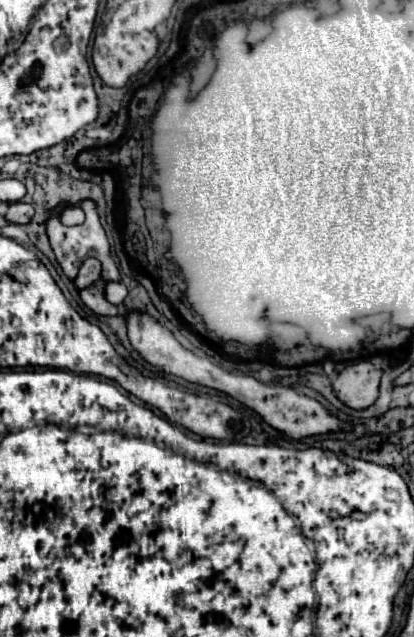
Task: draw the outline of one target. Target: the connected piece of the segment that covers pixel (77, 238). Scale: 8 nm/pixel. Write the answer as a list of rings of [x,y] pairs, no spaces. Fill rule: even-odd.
[[[87,198],[87,200],[81,200],[81,202],[77,202],[77,204],[57,204],[57,206],[51,210],[51,216],[49,216],[45,228],[47,228],[47,238],[49,238],[49,242],[51,242],[51,248],[53,248],[53,252],[55,252],[55,258],[57,258],[57,262],[59,262],[59,266],[61,266],[61,270],[63,270],[63,274],[65,274],[67,278],[75,278],[81,262],[83,262],[85,258],[89,258],[89,256],[95,256],[95,258],[99,258],[99,260],[103,262],[103,278],[105,278],[105,280],[119,280],[119,270],[117,270],[115,262],[113,262],[111,256],[109,256],[109,240],[107,240],[107,236],[105,236],[105,230],[103,230],[103,226],[101,226],[101,222],[99,222],[99,212],[97,212],[97,202],[95,202],[95,200],[89,200],[89,198]],[[67,206],[79,206],[79,208],[85,212],[85,222],[83,222],[81,226],[67,228],[67,226],[61,224],[59,214],[61,214]]]

